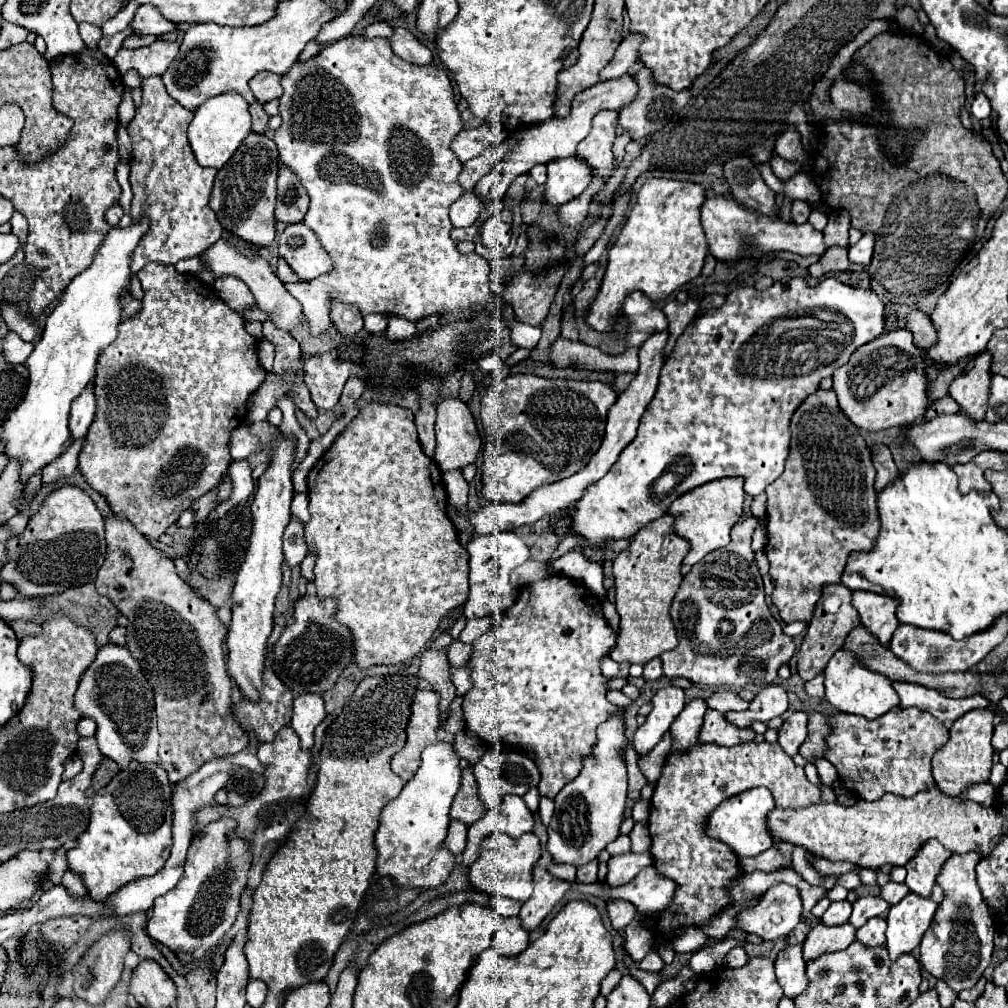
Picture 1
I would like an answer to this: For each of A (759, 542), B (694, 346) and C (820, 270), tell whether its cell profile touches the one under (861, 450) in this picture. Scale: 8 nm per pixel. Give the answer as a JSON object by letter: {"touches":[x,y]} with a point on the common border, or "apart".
{"A":{"touches":[766,531]},"B":{"touches":[790,439]},"C":"apart"}

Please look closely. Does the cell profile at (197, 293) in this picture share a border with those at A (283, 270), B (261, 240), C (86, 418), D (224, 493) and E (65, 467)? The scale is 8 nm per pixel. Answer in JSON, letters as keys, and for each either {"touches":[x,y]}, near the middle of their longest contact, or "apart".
{"A":"apart","B":"apart","C":{"touches":[94,411]},"D":{"touches":[220,479]},"E":{"touches":[79,454]}}

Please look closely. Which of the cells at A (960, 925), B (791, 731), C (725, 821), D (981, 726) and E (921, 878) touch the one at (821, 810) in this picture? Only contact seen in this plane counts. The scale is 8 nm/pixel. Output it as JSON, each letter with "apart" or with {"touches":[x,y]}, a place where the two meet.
{"A":{"touches":[967,852]},"B":"apart","C":{"touches":[769,824]},"D":{"touches":[946,793]},"E":{"touches":[928,841]}}

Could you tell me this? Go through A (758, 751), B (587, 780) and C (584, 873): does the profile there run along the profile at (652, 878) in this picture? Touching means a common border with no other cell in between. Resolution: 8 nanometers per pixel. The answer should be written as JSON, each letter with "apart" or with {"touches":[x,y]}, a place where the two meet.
{"A":{"touches":[673,894]},"B":{"touches":[565,864]},"C":{"touches":[582,883]}}

